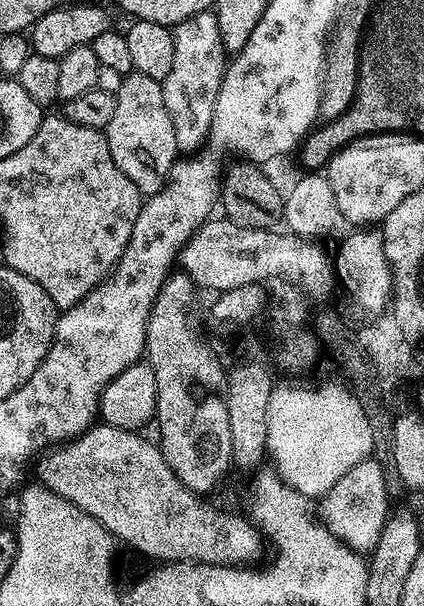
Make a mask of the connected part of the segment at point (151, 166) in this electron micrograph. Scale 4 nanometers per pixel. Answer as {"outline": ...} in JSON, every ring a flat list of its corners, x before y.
{"outline":[[135,70,123,77,116,92,114,118,110,118,106,135,118,170,138,186,141,194,150,197,164,189,177,162,178,149,174,142,174,122,170,122,170,110,166,110,161,81,146,78,146,74]]}

